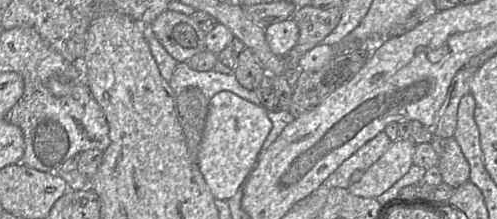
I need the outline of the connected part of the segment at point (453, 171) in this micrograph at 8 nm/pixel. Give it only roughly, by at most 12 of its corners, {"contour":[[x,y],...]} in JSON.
{"contour":[[454,137],[437,166],[453,188],[469,180],[469,163]]}

